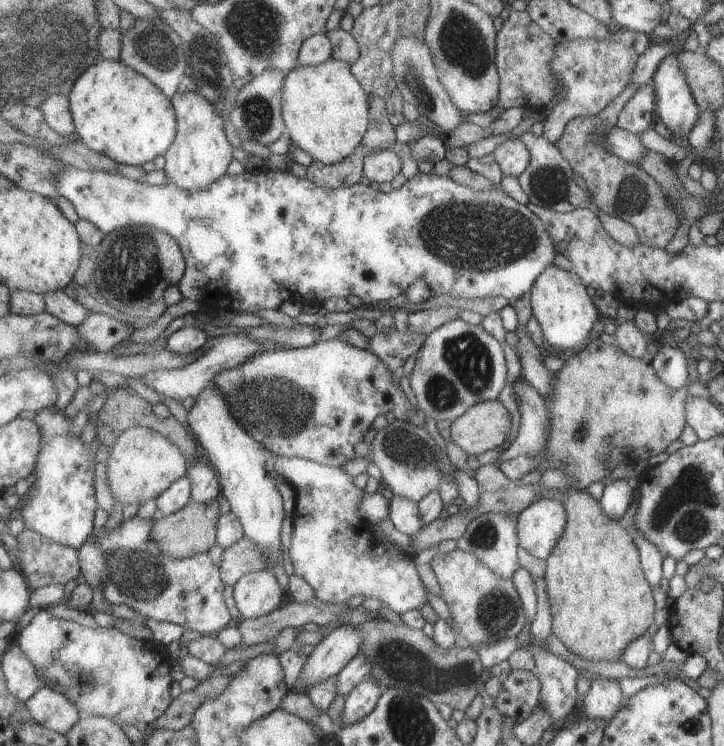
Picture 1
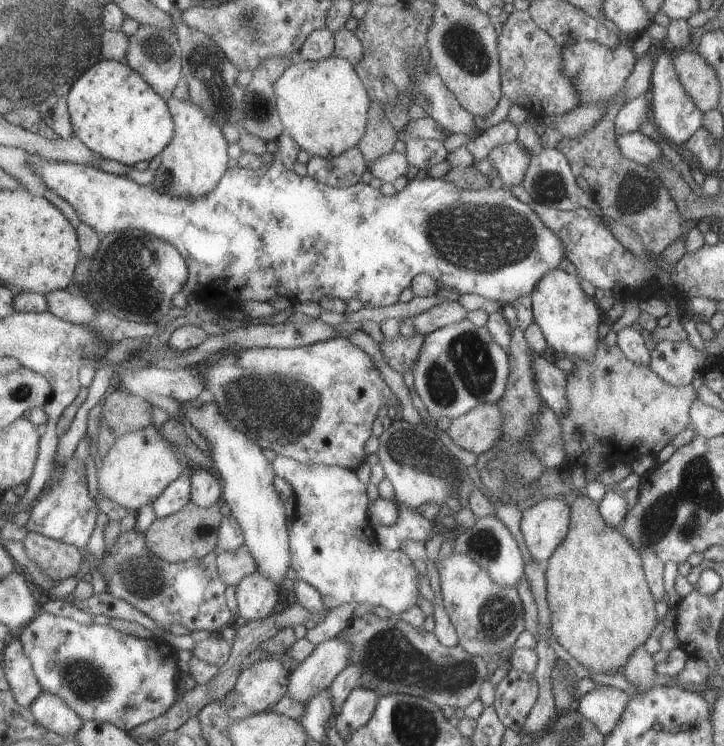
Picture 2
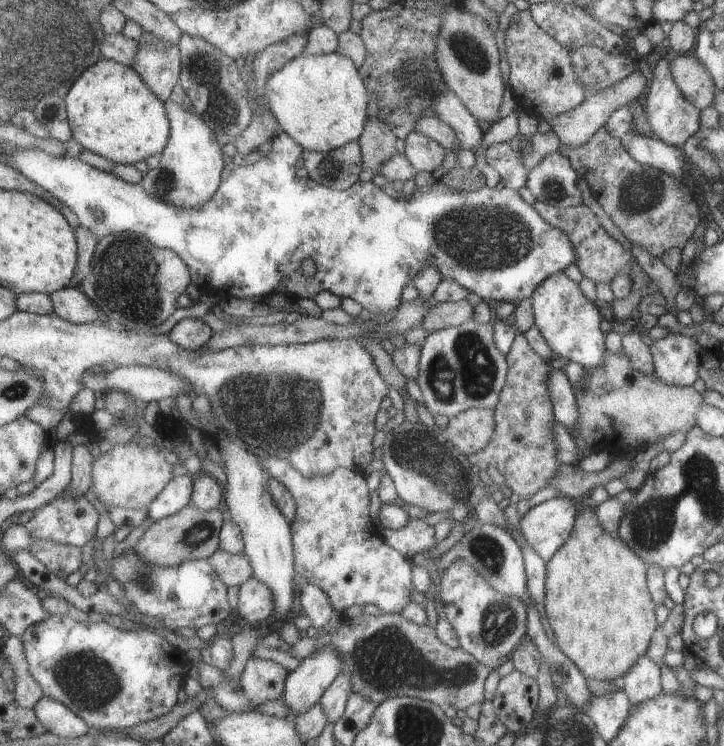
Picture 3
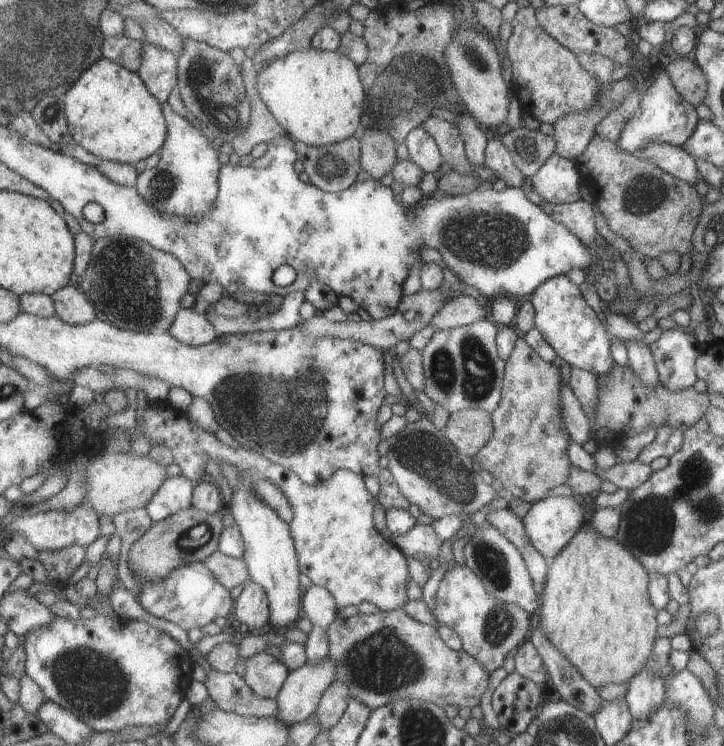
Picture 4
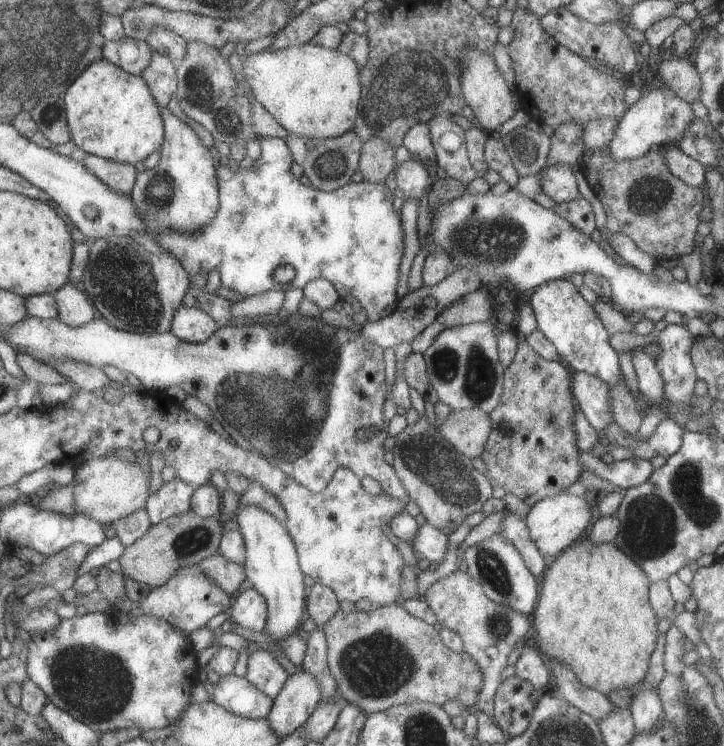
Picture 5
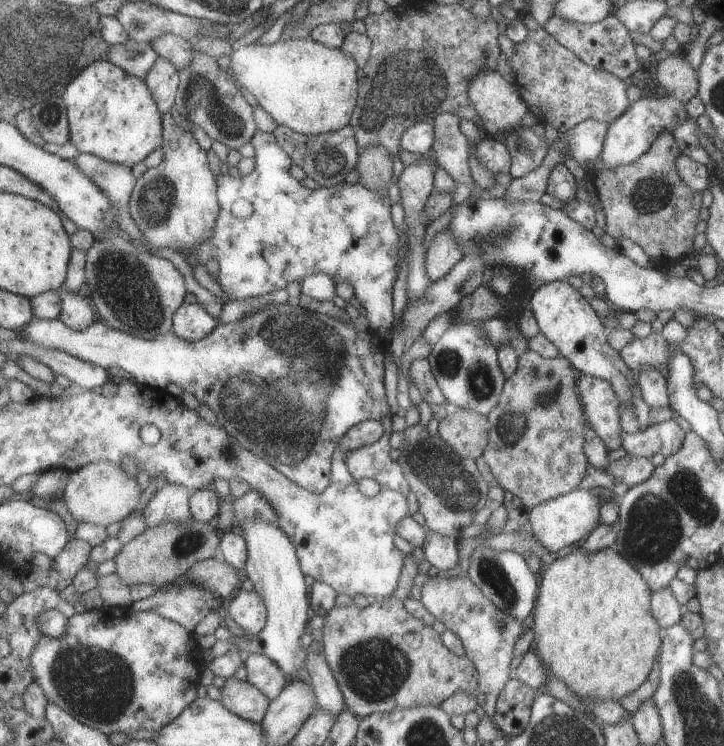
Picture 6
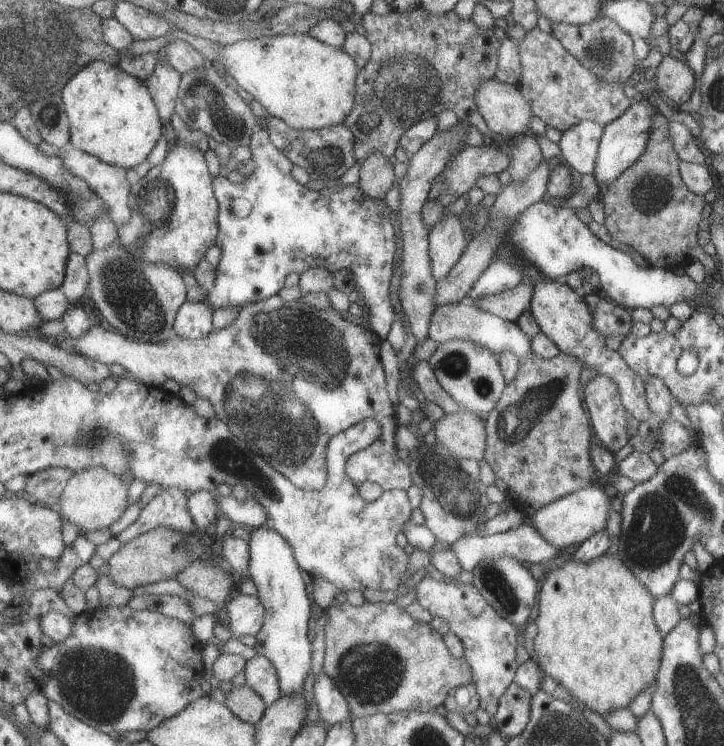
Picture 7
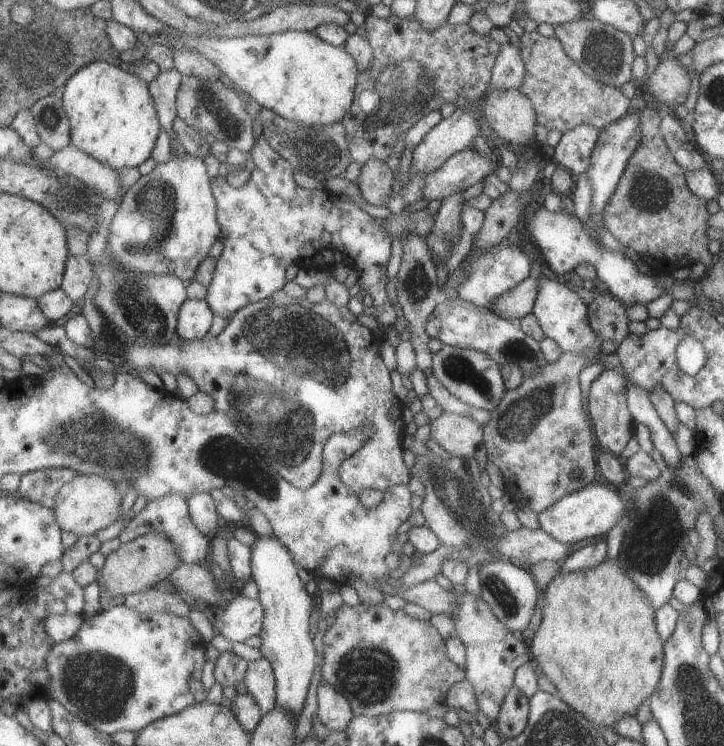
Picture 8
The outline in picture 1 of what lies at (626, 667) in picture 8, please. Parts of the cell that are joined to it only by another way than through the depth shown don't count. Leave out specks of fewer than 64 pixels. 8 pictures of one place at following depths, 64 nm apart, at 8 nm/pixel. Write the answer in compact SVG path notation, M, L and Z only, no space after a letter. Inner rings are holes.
M583 489L572 490L562 496L565 508L565 528L557 544L545 560L544 582L551 614L552 634L571 654L589 661L621 661L623 648L645 634L654 623L652 588L646 582L637 548L622 522L608 518L601 512L598 500Z

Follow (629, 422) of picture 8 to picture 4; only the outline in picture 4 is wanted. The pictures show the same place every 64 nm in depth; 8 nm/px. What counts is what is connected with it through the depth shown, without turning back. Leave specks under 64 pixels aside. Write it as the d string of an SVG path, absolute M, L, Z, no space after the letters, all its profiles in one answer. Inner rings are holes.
M571 369L568 386L579 402L585 418L593 422L593 416L595 416L593 412L597 402L597 378L585 370Z

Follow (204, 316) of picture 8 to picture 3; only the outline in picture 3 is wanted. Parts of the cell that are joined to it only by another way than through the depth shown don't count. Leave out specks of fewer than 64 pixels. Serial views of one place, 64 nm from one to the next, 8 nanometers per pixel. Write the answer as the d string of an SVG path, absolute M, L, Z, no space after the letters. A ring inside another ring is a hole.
M183 318L171 329L168 336L187 350L198 350L213 337L213 330L201 318Z

